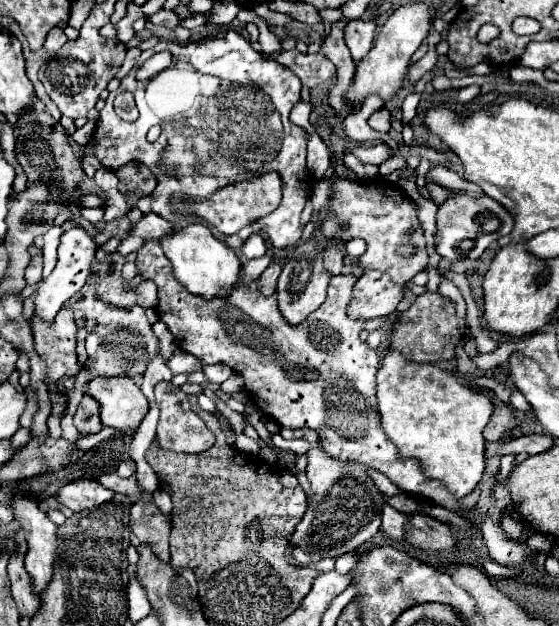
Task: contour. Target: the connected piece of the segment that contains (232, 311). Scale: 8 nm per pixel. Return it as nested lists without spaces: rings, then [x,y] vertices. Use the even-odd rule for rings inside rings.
[[[145,240],[145,244],[137,250],[137,268],[143,278],[149,278],[157,284],[159,290],[159,320],[167,324],[169,332],[175,336],[175,342],[181,350],[197,356],[203,364],[227,364],[233,372],[241,374],[247,384],[247,396],[251,402],[271,420],[275,420],[279,426],[285,428],[313,428],[319,432],[319,442],[325,452],[333,458],[339,460],[355,460],[361,464],[367,464],[369,468],[379,470],[385,474],[393,484],[397,484],[403,492],[413,494],[413,496],[423,496],[431,500],[437,506],[443,506],[451,512],[461,512],[465,518],[469,518],[473,524],[479,526],[479,530],[485,534],[485,546],[489,550],[491,560],[495,560],[501,566],[517,568],[521,572],[531,570],[529,562],[529,552],[527,546],[519,540],[509,538],[501,522],[495,520],[489,514],[479,514],[475,508],[465,510],[461,508],[461,502],[443,486],[439,480],[431,480],[421,472],[421,464],[415,458],[401,458],[397,446],[389,442],[385,436],[381,422],[379,422],[379,412],[377,412],[377,402],[375,402],[375,374],[379,368],[379,354],[377,350],[369,348],[367,342],[361,340],[361,330],[365,328],[365,320],[353,320],[347,314],[347,306],[353,298],[353,286],[357,278],[353,274],[339,274],[333,276],[329,282],[329,296],[327,300],[313,312],[301,326],[289,326],[277,306],[277,294],[273,298],[267,298],[259,292],[259,278],[243,282],[243,276],[239,278],[239,284],[227,294],[227,296],[215,296],[211,300],[201,298],[191,294],[175,276],[173,276],[173,266],[163,254],[163,248],[159,240]]]

